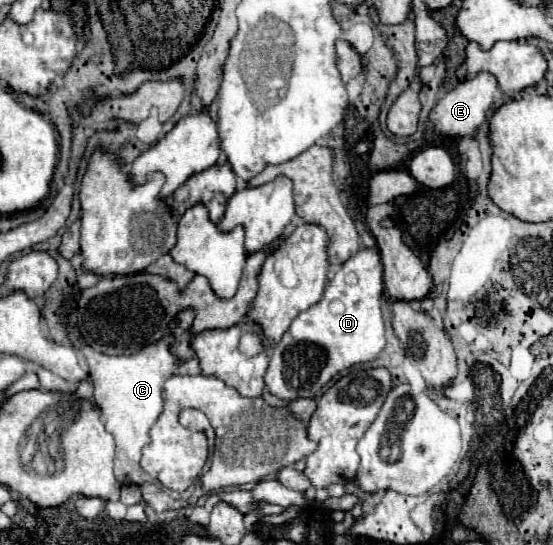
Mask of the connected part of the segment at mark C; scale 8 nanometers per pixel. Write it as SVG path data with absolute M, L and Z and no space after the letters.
M167 335L161 341L141 349L135 355L121 355L109 357L101 355L93 349L85 347L85 355L91 367L91 381L95 385L95 403L103 415L107 431L115 437L117 455L115 455L115 477L121 485L143 485L151 481L151 477L141 469L141 449L151 441L149 429L157 423L159 415L163 413L163 383L171 375L201 375L199 361L191 359L185 363L177 363L169 347L173 345L173 337Z

